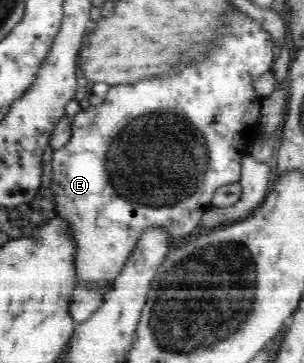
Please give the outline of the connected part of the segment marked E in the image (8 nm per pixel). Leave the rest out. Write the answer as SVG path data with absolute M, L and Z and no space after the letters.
M250 17L250 24L246 28L242 28L242 32L238 32L238 40L230 40L230 44L226 44L226 48L222 48L222 52L218 52L218 57L210 60L210 64L206 64L206 68L194 68L194 72L186 72L186 76L182 76L182 80L168 80L168 78L174 78L174 75L159 76L158 79L154 79L166 80L166 84L110 86L108 94L104 98L104 103L96 106L90 105L84 109L84 112L80 111L80 114L72 122L72 133L69 141L63 147L54 151L52 184L50 184L50 190L54 195L55 212L61 220L65 220L66 227L69 227L71 240L74 242L74 247L77 248L73 264L78 283L80 280L85 282L90 291L102 290L105 296L113 288L114 280L122 272L124 264L128 262L128 258L132 256L136 244L148 228L164 228L170 236L170 244L176 244L184 236L193 234L192 230L199 226L199 222L206 212L208 204L211 204L218 186L225 187L228 184L239 182L241 178L241 160L249 154L258 138L258 134L262 132L260 118L261 103L264 98L254 91L254 80L260 75L276 69L277 56L278 49L274 46L271 36L264 31L260 23Z

